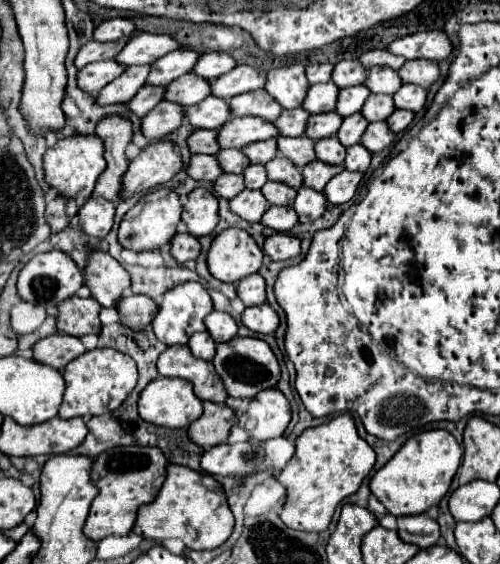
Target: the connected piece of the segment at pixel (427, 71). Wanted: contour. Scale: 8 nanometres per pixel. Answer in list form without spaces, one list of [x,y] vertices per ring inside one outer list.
[[[416,59],[416,61],[406,61],[398,69],[398,75],[404,83],[414,83],[414,85],[420,85],[420,87],[428,89],[440,77],[440,71],[438,71],[436,63]]]

